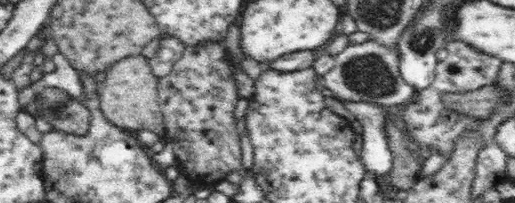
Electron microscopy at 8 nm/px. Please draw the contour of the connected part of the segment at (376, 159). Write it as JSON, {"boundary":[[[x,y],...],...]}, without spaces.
{"boundary":[[[344,103],[348,112],[362,124],[362,149],[360,156],[364,168],[382,178],[387,179],[387,174],[392,168],[393,156],[386,138],[384,120],[389,109],[382,105],[374,104],[349,104]]]}

